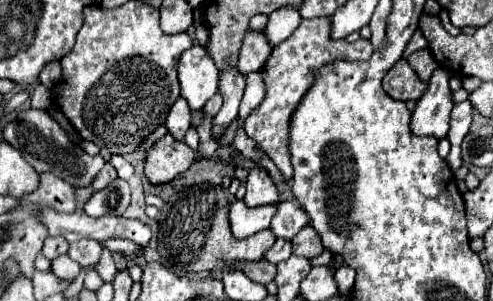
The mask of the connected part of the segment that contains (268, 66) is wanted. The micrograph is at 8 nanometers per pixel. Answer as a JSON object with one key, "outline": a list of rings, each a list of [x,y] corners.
{"outline":[[[312,18],[312,20],[302,20],[302,24],[294,30],[294,34],[290,38],[286,38],[280,46],[274,46],[272,56],[268,58],[268,62],[262,68],[262,78],[266,84],[266,98],[264,102],[248,116],[248,120],[244,122],[244,130],[246,134],[274,160],[274,164],[278,166],[278,170],[282,172],[282,176],[286,180],[292,178],[292,166],[290,166],[290,150],[288,150],[288,138],[290,138],[290,118],[294,114],[294,110],[298,108],[300,100],[304,98],[304,94],[310,90],[310,86],[314,84],[314,78],[318,74],[318,70],[334,60],[346,60],[346,62],[366,62],[372,56],[372,46],[368,40],[356,40],[356,42],[346,42],[346,40],[334,40],[330,38],[330,18]]]}

